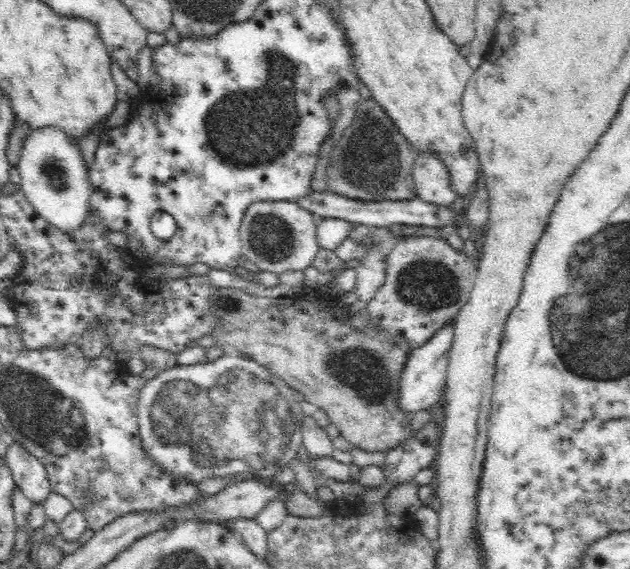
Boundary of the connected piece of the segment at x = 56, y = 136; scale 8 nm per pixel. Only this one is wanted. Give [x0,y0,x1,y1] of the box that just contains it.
[18,125,91,231]

